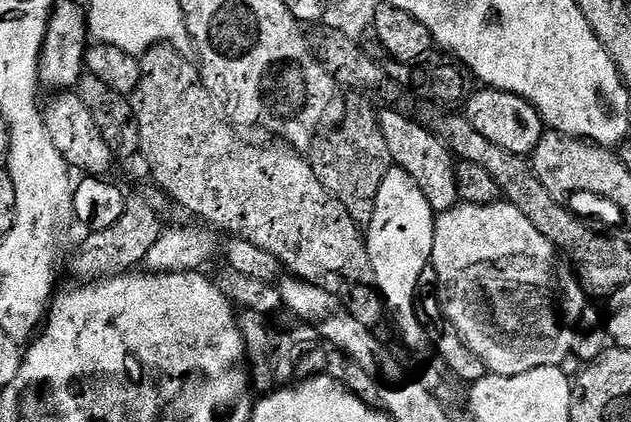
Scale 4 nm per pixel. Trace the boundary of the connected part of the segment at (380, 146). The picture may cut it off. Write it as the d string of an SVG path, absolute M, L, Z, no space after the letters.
M370 102L355 103L343 115L339 128L314 148L313 166L321 185L353 217L353 221L366 225L373 221L373 209L377 205L377 192L381 189L381 181L385 181L385 173L389 173L392 161L389 157L389 145L381 133L379 117Z

